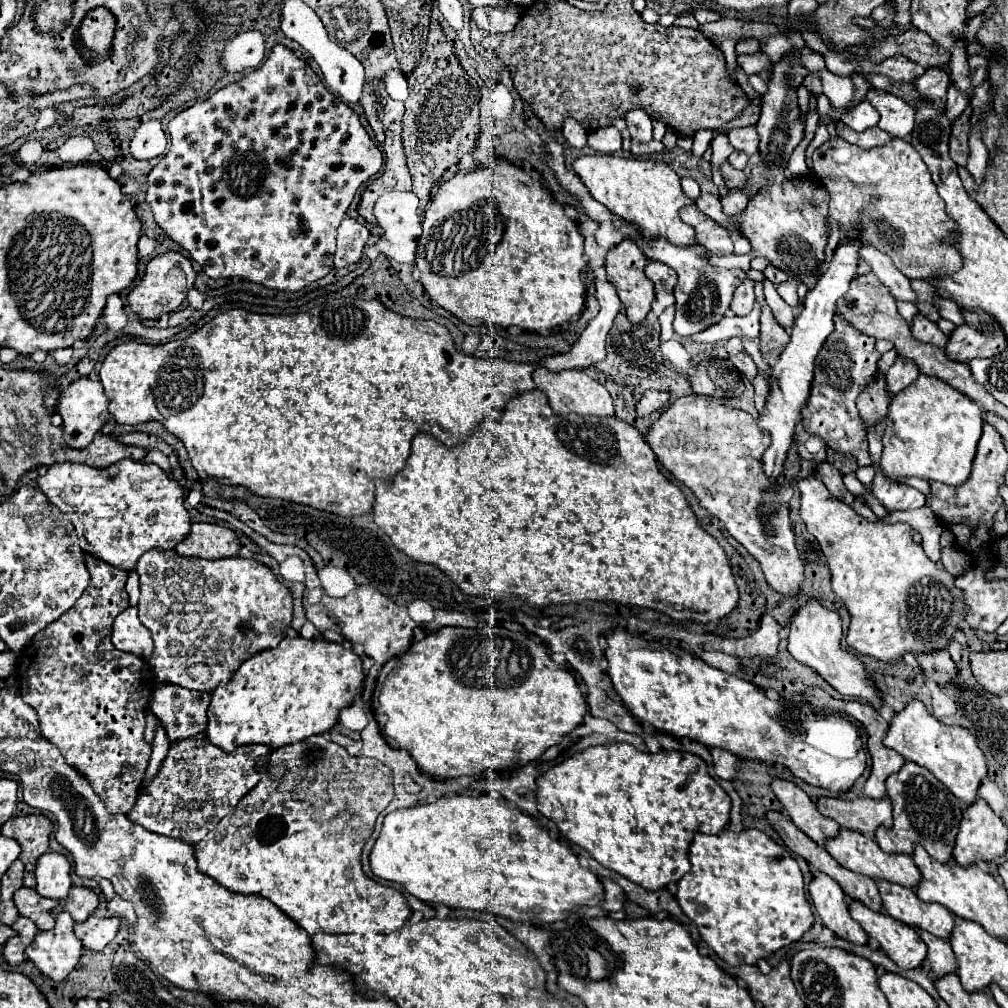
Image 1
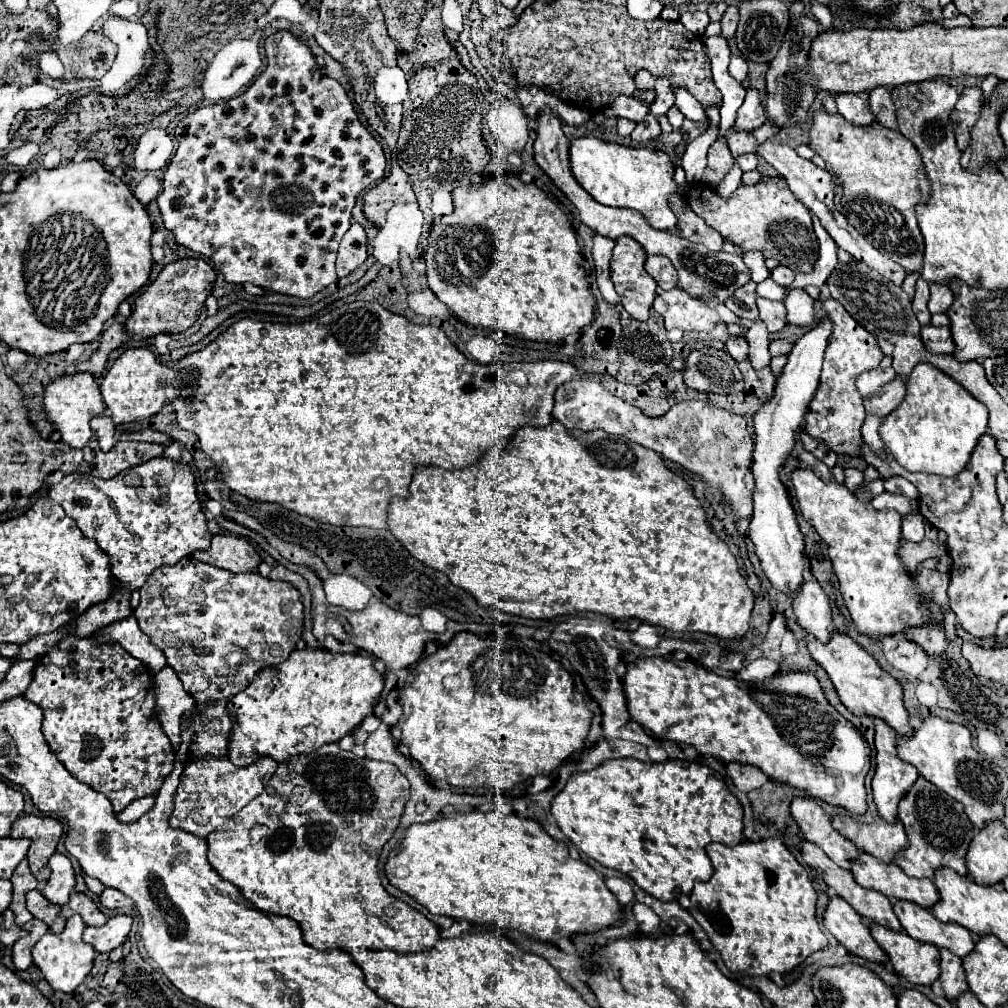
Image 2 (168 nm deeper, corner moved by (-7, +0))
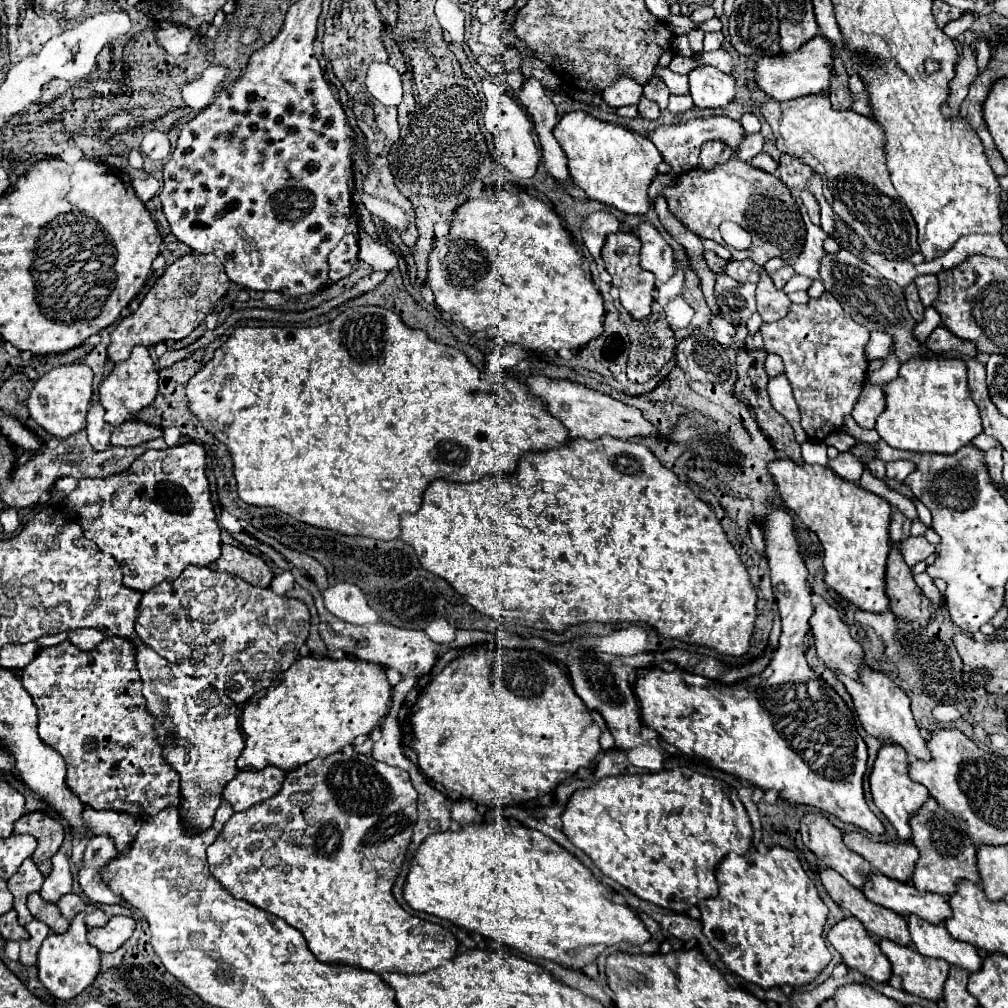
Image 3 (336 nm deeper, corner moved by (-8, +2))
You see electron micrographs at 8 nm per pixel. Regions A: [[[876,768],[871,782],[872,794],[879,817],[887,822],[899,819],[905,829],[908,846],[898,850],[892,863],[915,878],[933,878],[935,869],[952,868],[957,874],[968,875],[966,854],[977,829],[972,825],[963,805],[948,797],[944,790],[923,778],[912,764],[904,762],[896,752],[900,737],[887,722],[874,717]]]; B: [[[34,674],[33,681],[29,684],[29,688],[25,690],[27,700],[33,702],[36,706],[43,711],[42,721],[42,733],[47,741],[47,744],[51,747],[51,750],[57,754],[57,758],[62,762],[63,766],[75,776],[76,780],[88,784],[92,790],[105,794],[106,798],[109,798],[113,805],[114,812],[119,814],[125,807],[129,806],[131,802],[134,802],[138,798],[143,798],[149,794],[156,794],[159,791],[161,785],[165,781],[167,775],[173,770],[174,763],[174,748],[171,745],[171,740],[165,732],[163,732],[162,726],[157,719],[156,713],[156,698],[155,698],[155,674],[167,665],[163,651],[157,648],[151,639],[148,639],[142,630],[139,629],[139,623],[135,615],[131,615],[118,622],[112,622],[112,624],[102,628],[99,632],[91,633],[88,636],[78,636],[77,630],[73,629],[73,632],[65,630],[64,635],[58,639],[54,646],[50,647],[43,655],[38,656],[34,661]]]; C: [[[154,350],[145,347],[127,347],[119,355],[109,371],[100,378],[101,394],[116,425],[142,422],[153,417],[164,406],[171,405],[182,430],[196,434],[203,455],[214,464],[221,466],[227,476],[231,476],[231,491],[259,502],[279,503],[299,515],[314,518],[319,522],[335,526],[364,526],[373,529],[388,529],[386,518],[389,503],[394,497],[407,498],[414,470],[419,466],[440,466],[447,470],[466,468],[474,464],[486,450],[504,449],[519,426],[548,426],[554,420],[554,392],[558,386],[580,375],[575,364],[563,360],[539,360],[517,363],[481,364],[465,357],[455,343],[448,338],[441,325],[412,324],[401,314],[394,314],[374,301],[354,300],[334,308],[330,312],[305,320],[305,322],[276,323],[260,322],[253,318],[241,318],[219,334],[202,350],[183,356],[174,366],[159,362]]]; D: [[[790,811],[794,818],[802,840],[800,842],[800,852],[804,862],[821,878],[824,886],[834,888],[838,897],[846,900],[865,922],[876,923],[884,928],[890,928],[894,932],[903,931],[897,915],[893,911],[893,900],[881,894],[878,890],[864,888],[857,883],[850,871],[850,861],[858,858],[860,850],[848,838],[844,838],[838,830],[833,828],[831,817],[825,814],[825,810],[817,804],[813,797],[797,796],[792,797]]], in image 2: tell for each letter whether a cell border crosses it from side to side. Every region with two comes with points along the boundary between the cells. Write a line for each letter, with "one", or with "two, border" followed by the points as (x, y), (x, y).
A: two, border (920, 775), (900, 798), (897, 804), (898, 818)
B: two, border (98, 632), (97, 638), (101, 642), (116, 641), (128, 653), (145, 664), (154, 674)
C: one
D: two, border (802, 839), (812, 841), (832, 861), (843, 868), (849, 869)

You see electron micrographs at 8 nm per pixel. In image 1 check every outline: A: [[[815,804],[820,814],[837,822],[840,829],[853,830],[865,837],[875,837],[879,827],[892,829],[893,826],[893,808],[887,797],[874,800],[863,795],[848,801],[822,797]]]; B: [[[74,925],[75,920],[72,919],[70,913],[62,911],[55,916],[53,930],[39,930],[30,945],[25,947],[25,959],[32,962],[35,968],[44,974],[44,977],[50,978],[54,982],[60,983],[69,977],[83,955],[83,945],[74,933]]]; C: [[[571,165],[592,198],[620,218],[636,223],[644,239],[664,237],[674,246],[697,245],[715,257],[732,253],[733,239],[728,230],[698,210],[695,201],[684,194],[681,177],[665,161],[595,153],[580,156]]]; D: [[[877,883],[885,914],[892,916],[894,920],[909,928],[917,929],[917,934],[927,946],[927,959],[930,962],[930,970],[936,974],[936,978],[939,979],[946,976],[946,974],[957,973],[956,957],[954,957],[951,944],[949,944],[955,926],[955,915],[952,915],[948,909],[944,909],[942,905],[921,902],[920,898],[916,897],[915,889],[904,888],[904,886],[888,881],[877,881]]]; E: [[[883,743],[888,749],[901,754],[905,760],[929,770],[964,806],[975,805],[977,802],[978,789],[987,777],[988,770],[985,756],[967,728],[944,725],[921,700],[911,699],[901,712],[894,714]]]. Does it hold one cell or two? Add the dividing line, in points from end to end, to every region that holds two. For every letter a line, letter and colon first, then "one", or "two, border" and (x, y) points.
A: one
B: one
C: two, border (693, 203), (684, 205), (679, 210), (679, 217), (691, 227), (695, 244)
D: two, border (917, 929), (923, 929), (936, 937), (948, 941)
E: one

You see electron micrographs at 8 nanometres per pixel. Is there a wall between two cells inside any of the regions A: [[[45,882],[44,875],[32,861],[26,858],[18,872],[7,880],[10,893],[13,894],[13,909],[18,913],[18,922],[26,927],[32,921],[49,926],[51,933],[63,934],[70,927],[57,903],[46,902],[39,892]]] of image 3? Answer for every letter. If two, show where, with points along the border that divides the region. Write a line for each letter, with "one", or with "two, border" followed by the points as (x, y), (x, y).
A: two, border (38, 893), (33, 891), (26, 899), (26, 907), (35, 920)

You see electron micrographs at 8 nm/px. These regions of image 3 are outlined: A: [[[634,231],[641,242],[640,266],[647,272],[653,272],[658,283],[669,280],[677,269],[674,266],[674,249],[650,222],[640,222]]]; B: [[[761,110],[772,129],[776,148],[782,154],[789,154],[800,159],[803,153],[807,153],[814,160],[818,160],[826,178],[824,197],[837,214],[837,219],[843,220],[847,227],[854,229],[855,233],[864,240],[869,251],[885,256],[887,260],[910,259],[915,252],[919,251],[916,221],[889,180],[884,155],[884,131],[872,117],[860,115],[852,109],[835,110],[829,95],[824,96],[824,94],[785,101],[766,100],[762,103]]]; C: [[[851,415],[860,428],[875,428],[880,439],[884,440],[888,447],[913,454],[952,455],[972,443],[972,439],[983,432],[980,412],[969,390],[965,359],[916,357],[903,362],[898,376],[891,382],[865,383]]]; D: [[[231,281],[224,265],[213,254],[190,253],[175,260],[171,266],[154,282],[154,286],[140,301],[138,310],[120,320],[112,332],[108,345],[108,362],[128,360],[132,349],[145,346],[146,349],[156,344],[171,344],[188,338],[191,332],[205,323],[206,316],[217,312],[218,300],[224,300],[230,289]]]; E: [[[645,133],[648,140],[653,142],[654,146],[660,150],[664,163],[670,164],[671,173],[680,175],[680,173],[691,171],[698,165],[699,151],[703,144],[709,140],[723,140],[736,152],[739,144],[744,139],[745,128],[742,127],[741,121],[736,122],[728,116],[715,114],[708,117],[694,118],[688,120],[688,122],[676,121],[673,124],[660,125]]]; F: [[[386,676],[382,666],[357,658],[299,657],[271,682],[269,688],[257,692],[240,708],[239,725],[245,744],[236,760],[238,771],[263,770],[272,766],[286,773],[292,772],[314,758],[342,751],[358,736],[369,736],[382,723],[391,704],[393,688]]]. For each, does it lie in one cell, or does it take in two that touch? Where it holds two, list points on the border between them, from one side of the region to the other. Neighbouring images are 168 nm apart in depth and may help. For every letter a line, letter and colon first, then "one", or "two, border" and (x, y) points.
A: one
B: one
C: two, border (881, 384), (885, 407), (877, 416), (874, 424), (875, 427)
D: one
E: one
F: one

